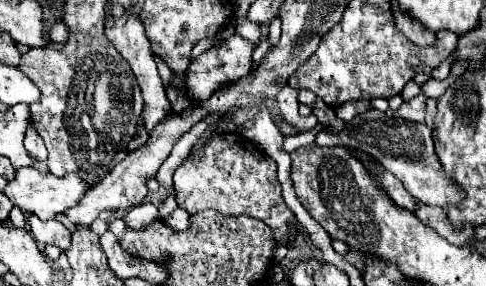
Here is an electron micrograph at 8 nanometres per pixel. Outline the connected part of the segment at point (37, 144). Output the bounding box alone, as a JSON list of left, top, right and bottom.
[25,127,47,161]

